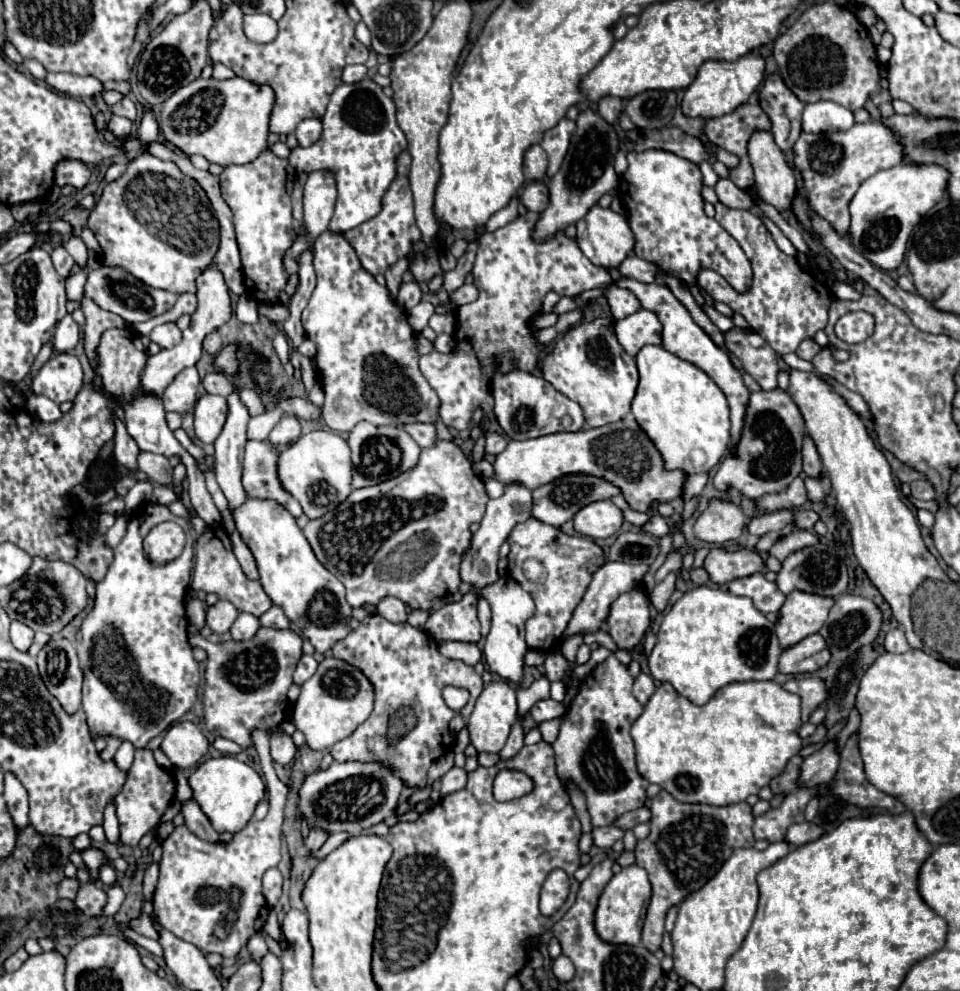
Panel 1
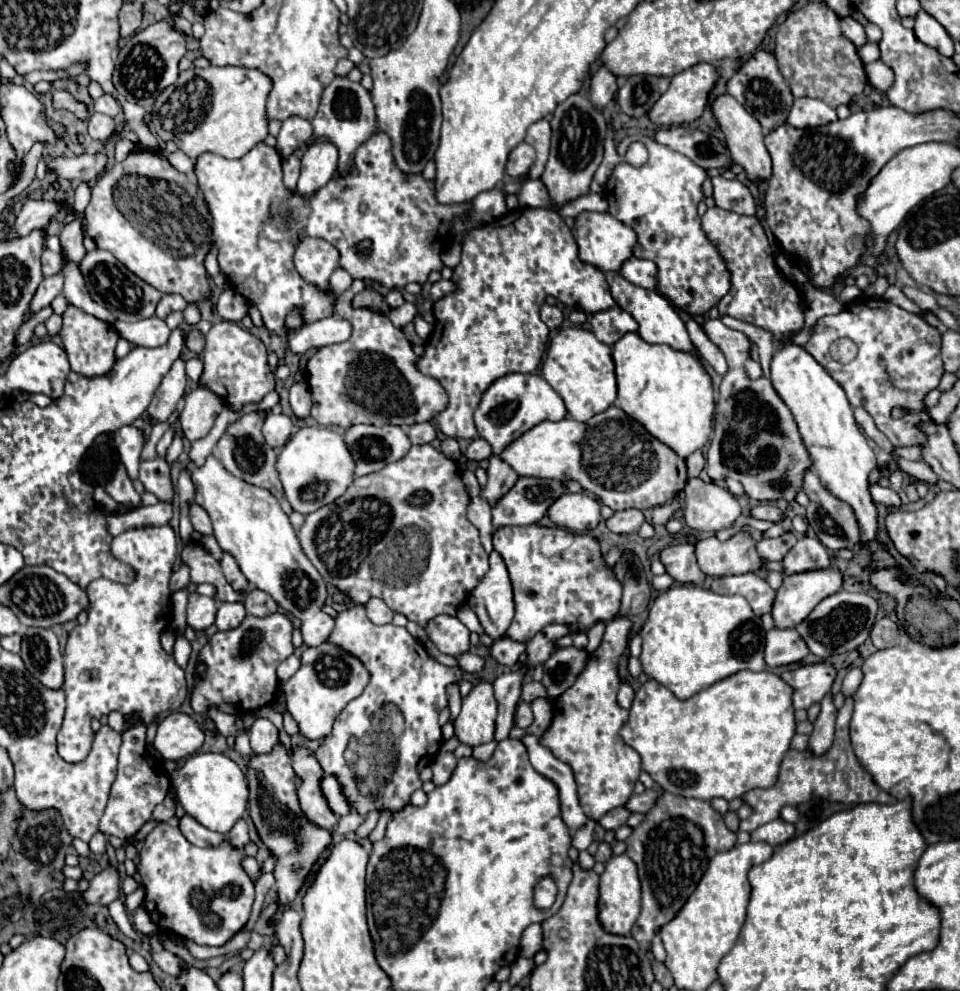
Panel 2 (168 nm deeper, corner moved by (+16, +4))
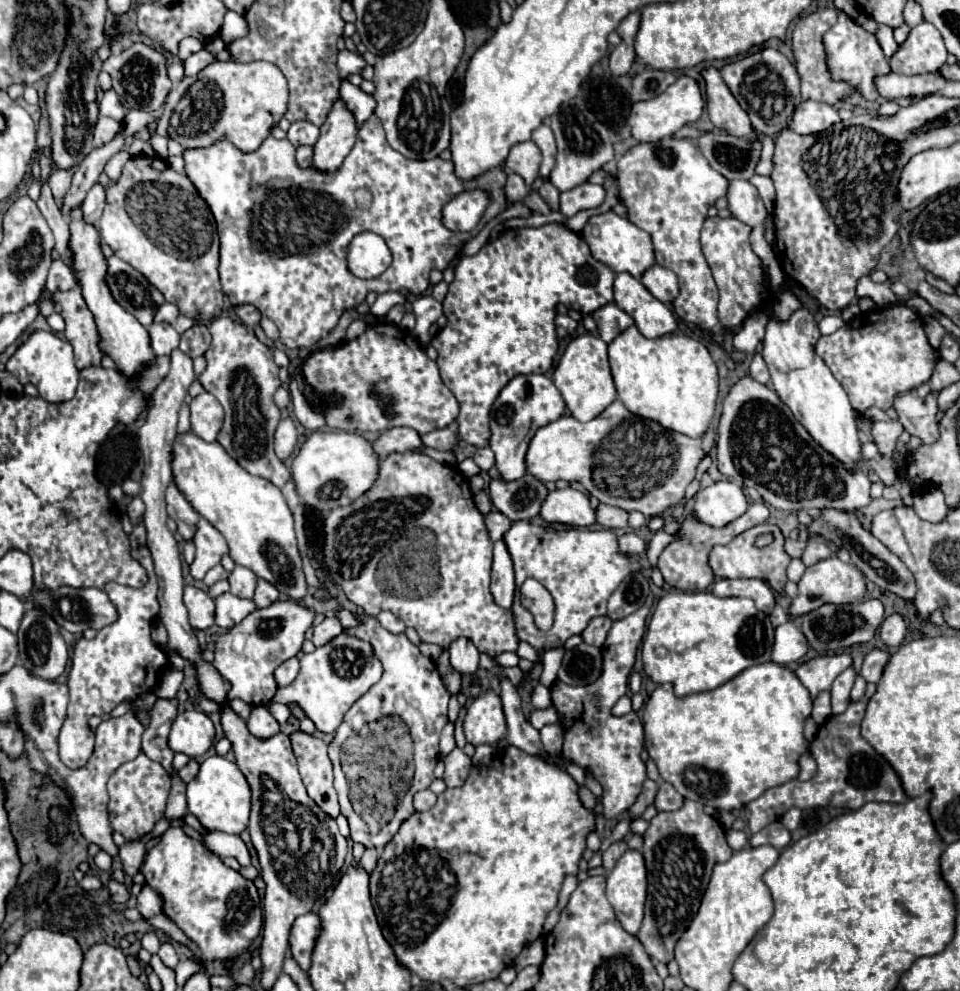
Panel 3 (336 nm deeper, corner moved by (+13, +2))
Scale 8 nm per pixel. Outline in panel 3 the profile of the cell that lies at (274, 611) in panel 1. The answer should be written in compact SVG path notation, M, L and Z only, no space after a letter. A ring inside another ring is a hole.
M259 579L257 589L255 589L255 597L253 597L255 605L257 605L259 609L261 609L261 607L269 607L273 601L277 601L277 597L279 597L279 593L277 593L275 585L271 585L269 581Z

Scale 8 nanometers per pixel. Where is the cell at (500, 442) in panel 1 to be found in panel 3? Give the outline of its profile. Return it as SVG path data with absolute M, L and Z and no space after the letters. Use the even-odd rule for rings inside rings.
M483 447L483 449L475 451L473 461L479 465L481 471L489 471L495 465L495 455L493 455L493 451L489 447Z

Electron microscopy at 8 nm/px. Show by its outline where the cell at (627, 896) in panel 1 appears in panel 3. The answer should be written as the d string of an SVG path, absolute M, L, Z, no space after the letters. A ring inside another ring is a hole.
M629 849L607 877L607 899L625 931L635 935L643 921L647 869L641 851Z

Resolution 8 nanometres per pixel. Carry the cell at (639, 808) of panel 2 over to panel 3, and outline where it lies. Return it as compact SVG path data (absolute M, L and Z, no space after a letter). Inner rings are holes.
M663 781L661 787L659 787L659 793L655 797L655 807L659 811L675 811L675 809L679 809L683 805L683 801L685 801L685 797L679 795L677 789L671 783Z

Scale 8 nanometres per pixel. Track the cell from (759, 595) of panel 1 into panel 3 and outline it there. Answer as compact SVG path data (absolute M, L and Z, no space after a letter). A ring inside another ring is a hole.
M717 579L713 593L717 597L749 597L763 613L771 613L775 607L773 589L761 579Z

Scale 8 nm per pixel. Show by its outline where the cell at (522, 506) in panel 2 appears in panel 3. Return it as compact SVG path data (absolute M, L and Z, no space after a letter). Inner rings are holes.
M531 473L515 481L489 481L489 497L493 505L511 521L529 521L531 517L539 515L545 495L547 489L543 481L535 479Z

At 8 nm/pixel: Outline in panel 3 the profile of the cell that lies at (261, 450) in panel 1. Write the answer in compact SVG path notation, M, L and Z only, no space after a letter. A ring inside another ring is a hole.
M217 317L217 319L213 319L213 323L211 323L209 329L211 329L213 341L211 341L211 347L205 353L207 369L199 375L199 381L205 387L205 391L209 391L211 395L215 395L217 401L225 409L225 423L223 423L223 427L219 431L217 441L251 475L265 477L273 485L283 487L285 481L291 479L291 473L283 465L283 461L277 459L277 455L273 451L273 433L275 433L275 429L277 429L277 425L281 421L281 411L273 403L273 393L281 385L281 381L279 381L279 367L273 361L273 353L255 337L255 333L249 327L245 327L243 323L237 323L237 321L229 319L229 317Z

